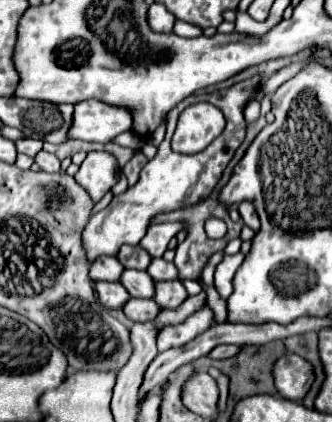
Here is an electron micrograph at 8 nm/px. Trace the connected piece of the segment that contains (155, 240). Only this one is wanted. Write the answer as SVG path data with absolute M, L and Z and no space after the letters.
M166 222L166 224L150 224L148 226L148 232L146 236L142 238L140 246L146 248L150 252L150 256L154 258L160 258L166 248L168 248L168 242L176 236L176 232L180 232L184 228L182 222Z

